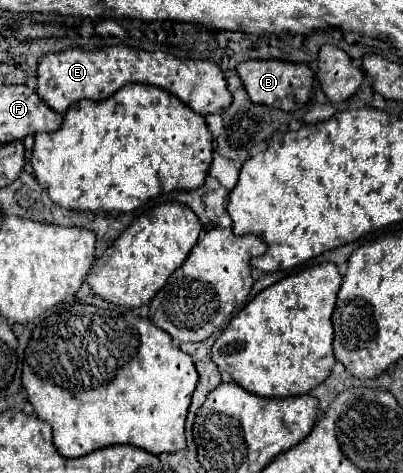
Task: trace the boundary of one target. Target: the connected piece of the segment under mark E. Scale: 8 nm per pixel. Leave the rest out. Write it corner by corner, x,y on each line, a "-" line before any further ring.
110,46
94,52
82,48
68,48
58,54
46,54
38,62
38,88
36,94
54,112
64,114
74,102
80,100
106,100
118,88
126,84
150,84
164,88
166,92
178,96
194,112
208,116
222,112
230,106
232,96
226,86
222,70
210,60
180,60
164,52
144,52
132,50
128,46

